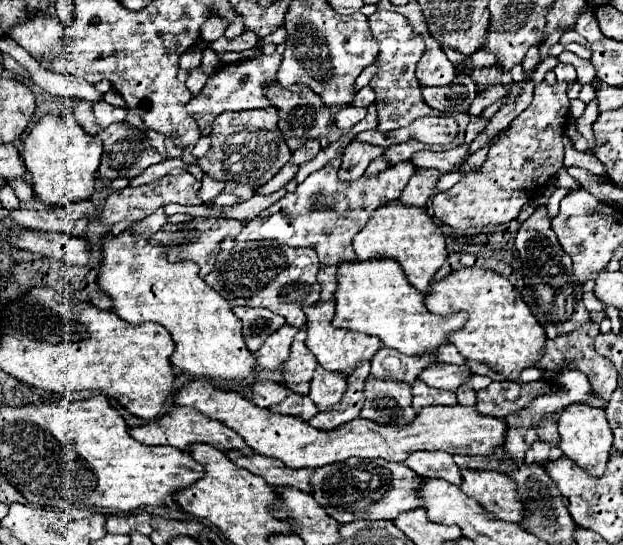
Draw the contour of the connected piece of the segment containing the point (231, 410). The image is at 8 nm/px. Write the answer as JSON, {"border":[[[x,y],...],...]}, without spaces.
{"border":[[[193,380],[179,388],[175,394],[175,404],[197,408],[201,414],[215,418],[235,430],[247,446],[263,456],[277,458],[285,462],[289,468],[321,468],[333,462],[343,462],[351,456],[373,460],[383,458],[391,462],[403,462],[411,452],[417,450],[443,450],[449,454],[465,454],[465,456],[491,456],[497,446],[505,442],[507,426],[503,420],[493,416],[481,416],[473,406],[427,406],[417,412],[415,420],[405,426],[383,426],[379,422],[371,422],[365,418],[355,418],[347,424],[331,432],[323,432],[319,428],[311,428],[307,422],[275,414],[271,410],[263,410],[251,400],[243,398],[237,392],[223,390],[207,380]]]}

